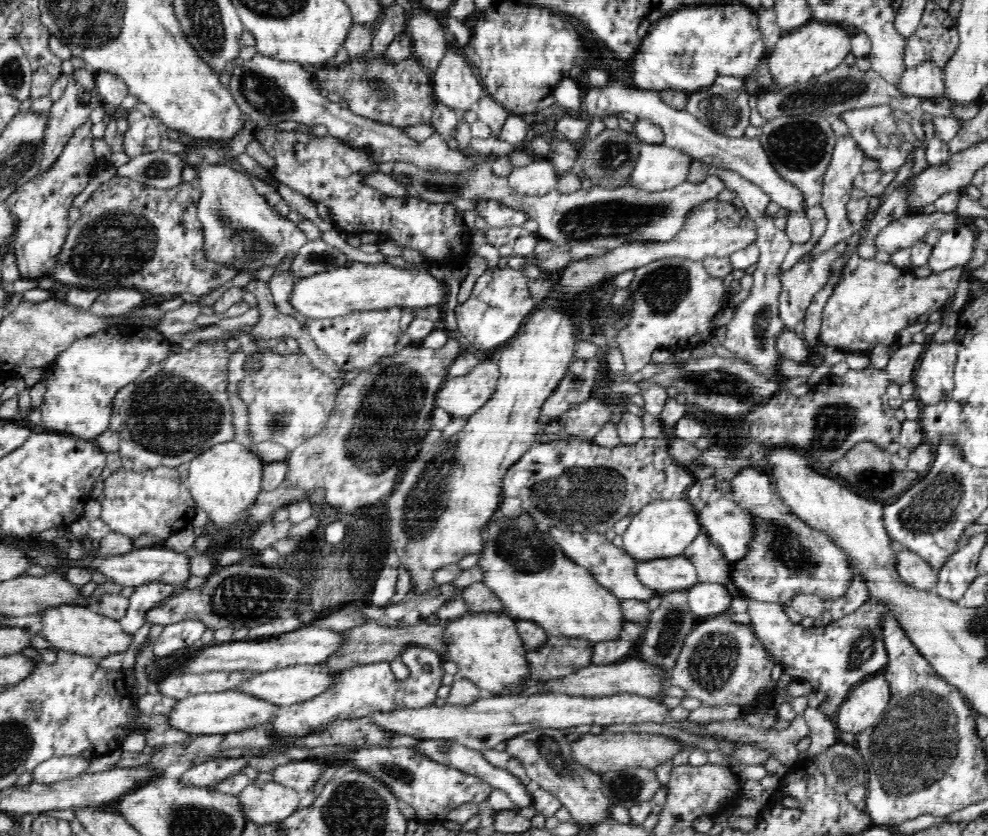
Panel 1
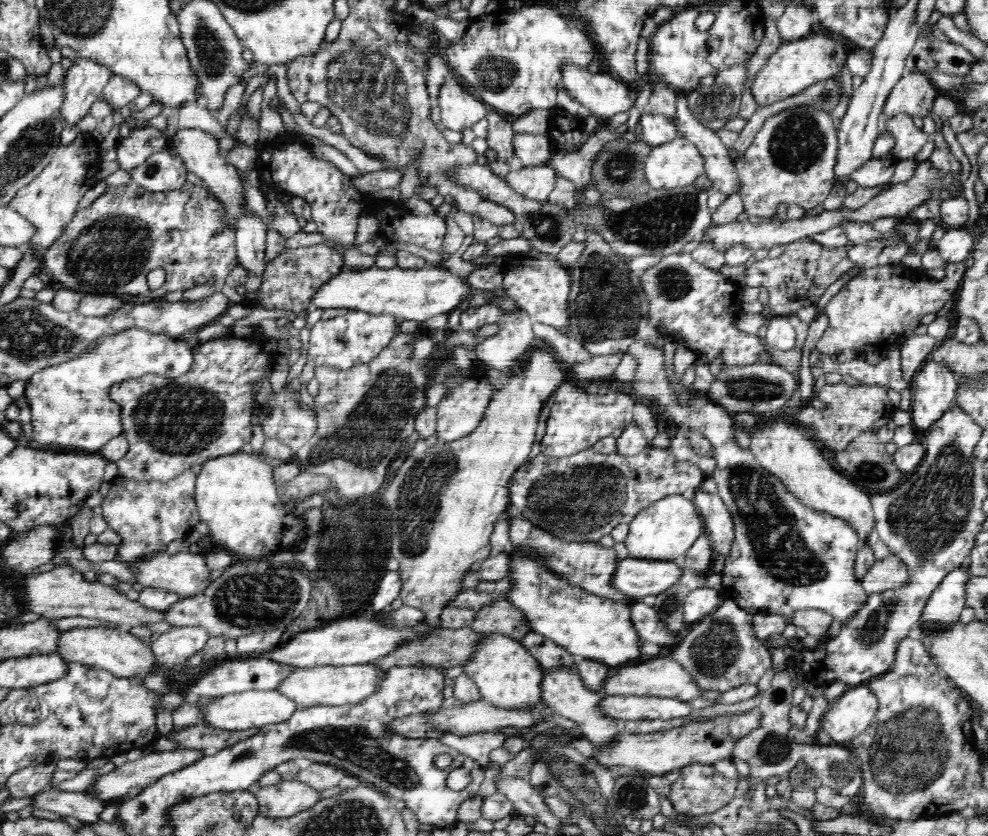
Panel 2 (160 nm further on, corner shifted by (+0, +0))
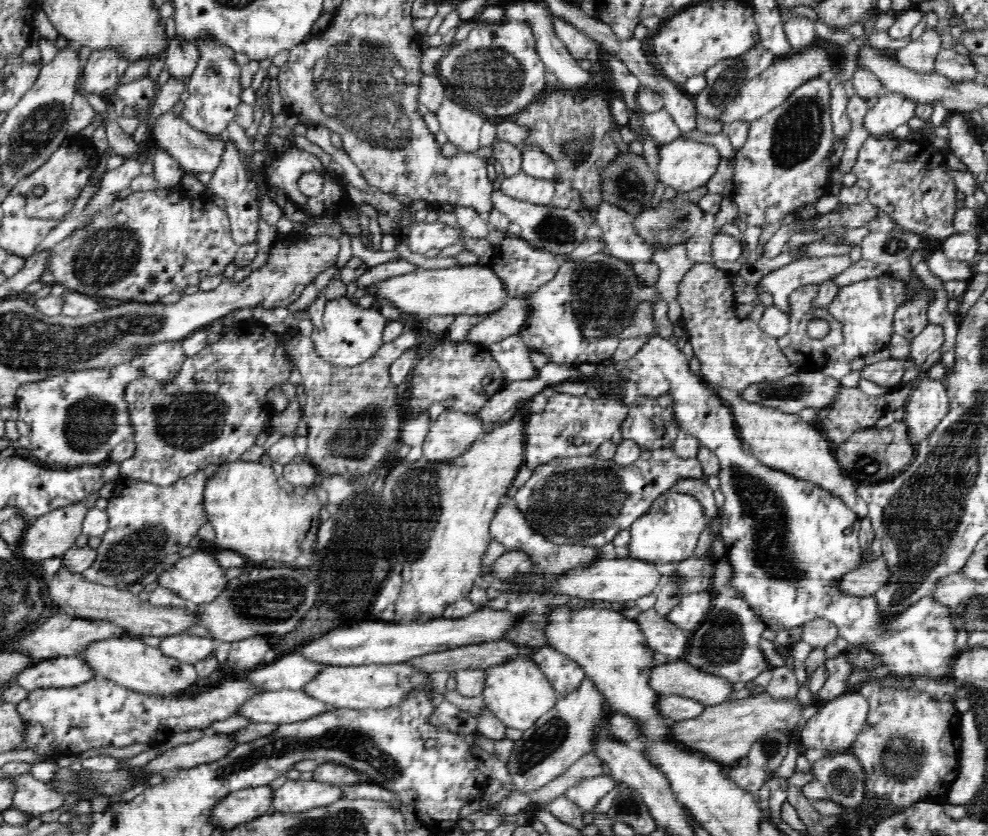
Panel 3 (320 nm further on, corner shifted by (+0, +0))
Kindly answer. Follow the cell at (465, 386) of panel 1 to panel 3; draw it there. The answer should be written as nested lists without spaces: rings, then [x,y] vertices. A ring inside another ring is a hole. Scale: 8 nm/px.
[[[446,410],[430,426],[423,442],[423,456],[429,462],[444,462],[462,456],[486,432],[479,415]]]

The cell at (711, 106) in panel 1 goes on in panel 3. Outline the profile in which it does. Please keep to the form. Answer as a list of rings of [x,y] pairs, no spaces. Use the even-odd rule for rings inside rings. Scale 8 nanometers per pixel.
[[[758,42],[748,52],[736,58],[720,60],[714,66],[708,68],[705,72],[707,85],[694,96],[697,112],[702,114],[703,117],[718,120],[718,115],[721,115],[725,106],[740,92],[742,86],[751,78],[756,78],[758,74],[762,74],[769,66],[772,66],[775,58],[775,54],[772,54],[772,52]]]

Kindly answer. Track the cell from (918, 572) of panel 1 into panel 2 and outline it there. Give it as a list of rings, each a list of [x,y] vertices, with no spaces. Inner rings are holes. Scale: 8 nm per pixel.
[[[890,553],[880,561],[876,561],[861,580],[866,594],[880,594],[907,583],[909,574],[907,566],[895,555]]]

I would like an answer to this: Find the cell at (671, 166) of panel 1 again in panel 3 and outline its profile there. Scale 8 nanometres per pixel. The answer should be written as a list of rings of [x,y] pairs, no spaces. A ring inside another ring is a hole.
[[[683,138],[659,146],[658,153],[658,180],[680,194],[688,194],[705,186],[721,162],[721,156],[712,144]]]

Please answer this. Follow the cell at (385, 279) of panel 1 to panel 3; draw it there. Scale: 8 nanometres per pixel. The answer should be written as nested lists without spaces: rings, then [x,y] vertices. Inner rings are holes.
[[[472,265],[461,266],[454,268],[446,268],[445,270],[418,270],[416,272],[410,272],[401,276],[391,277],[390,279],[372,282],[368,288],[368,294],[373,294],[378,297],[378,301],[375,303],[375,308],[380,308],[379,300],[387,298],[391,300],[395,306],[397,306],[403,314],[409,314],[414,316],[416,322],[422,324],[428,319],[434,316],[446,316],[454,315],[460,316],[460,314],[468,314],[468,316],[478,316],[484,314],[490,314],[490,312],[496,312],[500,310],[504,304],[506,304],[508,298],[508,289],[504,287],[502,280],[496,275],[496,272],[487,265]]]

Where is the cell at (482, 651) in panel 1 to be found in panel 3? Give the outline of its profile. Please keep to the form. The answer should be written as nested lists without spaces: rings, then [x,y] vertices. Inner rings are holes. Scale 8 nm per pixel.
[[[514,657],[502,665],[487,669],[487,680],[482,696],[485,706],[501,720],[506,728],[526,731],[554,708],[558,694],[536,662],[530,658]]]

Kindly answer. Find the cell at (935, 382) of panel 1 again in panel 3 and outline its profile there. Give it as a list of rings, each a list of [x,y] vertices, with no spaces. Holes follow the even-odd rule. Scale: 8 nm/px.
[[[921,374],[903,407],[906,412],[903,421],[907,426],[907,441],[917,446],[926,440],[942,422],[949,406],[950,400],[944,381]]]

